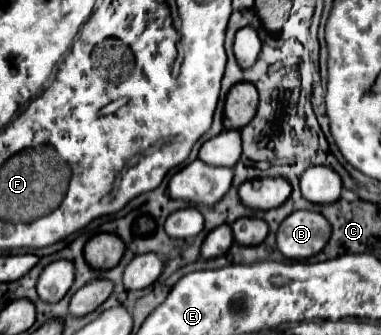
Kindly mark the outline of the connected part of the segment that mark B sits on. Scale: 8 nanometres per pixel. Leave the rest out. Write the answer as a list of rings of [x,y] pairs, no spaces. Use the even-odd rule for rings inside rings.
[[[294,212],[278,228],[276,248],[288,260],[306,260],[318,254],[330,238],[330,224],[316,212]]]

